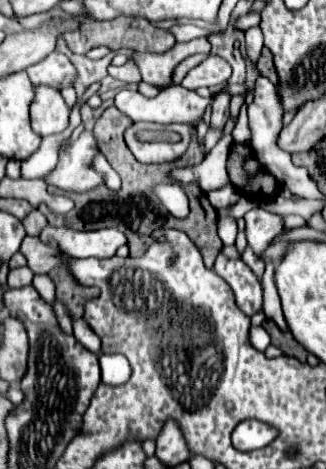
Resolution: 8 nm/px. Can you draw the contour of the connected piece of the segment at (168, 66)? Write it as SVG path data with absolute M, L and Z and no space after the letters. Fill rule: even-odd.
M195 38L191 42L177 42L171 50L167 50L163 54L139 54L139 52L135 52L133 56L135 56L137 66L141 70L142 80L165 88L165 86L169 86L171 74L181 60L185 60L187 56L199 54L199 52L209 54L209 50L211 50L211 44L207 38Z

